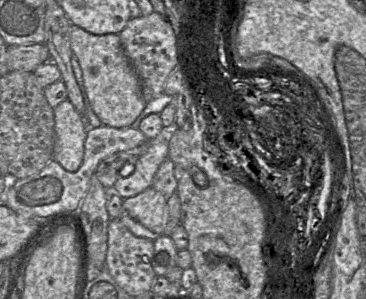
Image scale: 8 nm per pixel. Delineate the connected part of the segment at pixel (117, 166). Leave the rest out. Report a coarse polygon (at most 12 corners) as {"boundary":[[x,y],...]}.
{"boundary":[[150,141],[103,159],[95,175],[105,187],[127,177]]}

